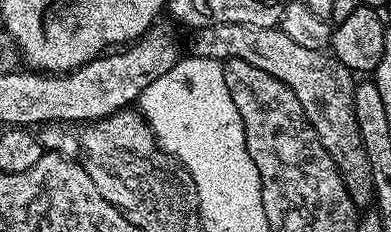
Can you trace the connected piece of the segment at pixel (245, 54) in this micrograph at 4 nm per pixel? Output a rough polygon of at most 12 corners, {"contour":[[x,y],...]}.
{"contour":[[279,27],[197,29],[193,58],[286,83],[352,202],[373,204],[354,74]]}

